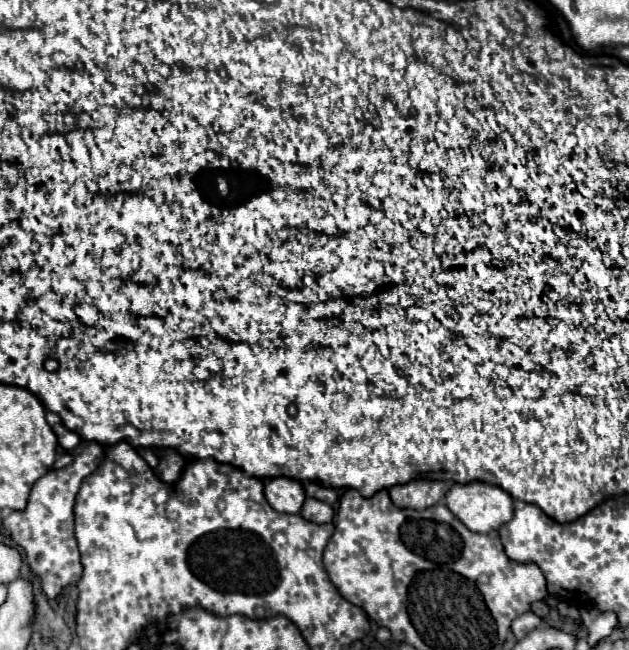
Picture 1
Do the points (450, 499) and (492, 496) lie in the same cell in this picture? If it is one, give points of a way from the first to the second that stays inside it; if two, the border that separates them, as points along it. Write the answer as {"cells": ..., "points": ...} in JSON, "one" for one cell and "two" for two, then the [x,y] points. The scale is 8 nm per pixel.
{"cells":"one","points":[[472,489]]}

